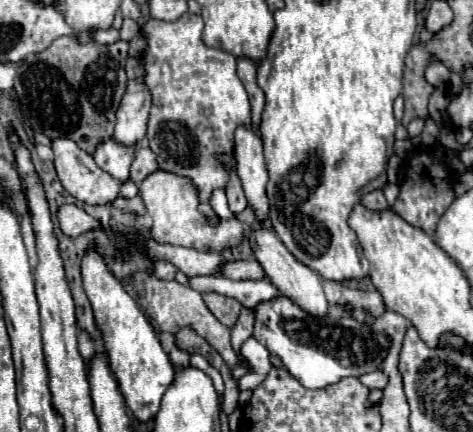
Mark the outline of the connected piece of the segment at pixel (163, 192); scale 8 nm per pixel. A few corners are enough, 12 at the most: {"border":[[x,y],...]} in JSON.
{"border":[[150,173],[140,189],[158,243],[224,251],[238,219],[216,225],[190,179]]}

